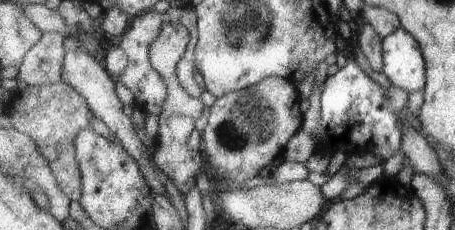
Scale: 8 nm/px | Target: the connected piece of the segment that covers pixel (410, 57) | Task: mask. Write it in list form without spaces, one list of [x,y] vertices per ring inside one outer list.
[[[401,28],[383,39],[382,73],[394,87],[411,94],[423,91],[428,82],[428,68],[420,44]]]

